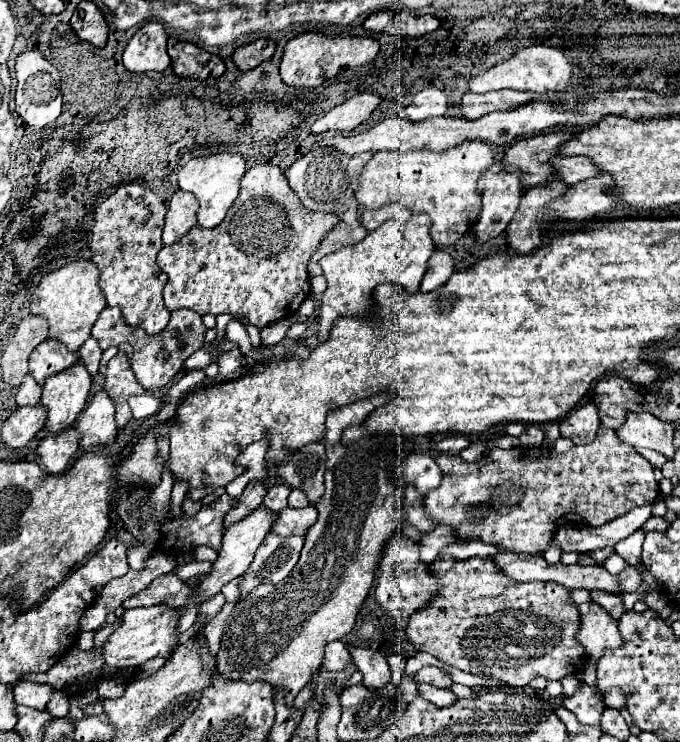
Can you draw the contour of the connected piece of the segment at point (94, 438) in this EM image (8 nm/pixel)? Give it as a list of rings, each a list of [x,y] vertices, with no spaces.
[[[97,392],[93,400],[87,404],[83,410],[81,418],[77,420],[77,430],[83,434],[81,438],[81,448],[91,450],[91,448],[103,448],[109,446],[115,440],[117,434],[117,424],[115,424],[115,406],[105,396],[105,392]]]

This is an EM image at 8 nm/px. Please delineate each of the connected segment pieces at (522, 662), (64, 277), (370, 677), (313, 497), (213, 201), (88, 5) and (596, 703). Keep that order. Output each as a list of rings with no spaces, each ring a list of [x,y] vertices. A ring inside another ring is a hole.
[[[445,556],[445,558],[437,558],[429,568],[431,568],[431,574],[435,576],[435,580],[441,584],[439,592],[433,594],[433,598],[429,600],[429,604],[425,608],[417,610],[409,618],[409,626],[407,626],[407,636],[409,636],[411,644],[419,652],[427,652],[427,654],[443,660],[445,664],[455,666],[455,668],[459,668],[463,672],[471,672],[471,674],[481,676],[481,678],[495,678],[495,680],[501,680],[501,682],[505,682],[509,686],[527,686],[535,676],[545,676],[549,680],[561,680],[563,676],[573,674],[583,666],[585,650],[575,640],[575,634],[577,634],[577,628],[579,628],[579,612],[577,612],[577,606],[569,598],[569,590],[565,590],[563,586],[559,586],[555,582],[517,582],[517,580],[509,580],[495,566],[495,562],[491,558],[481,558],[481,556],[473,556],[473,558],[467,558],[467,560],[453,560],[453,558]]]
[[[75,260],[43,276],[39,286],[31,294],[29,300],[31,314],[45,316],[49,324],[49,336],[61,340],[69,348],[69,352],[77,352],[83,346],[83,342],[91,336],[93,322],[105,308],[105,296],[99,290],[97,280],[99,270],[91,260]]]
[[[353,648],[351,656],[363,674],[363,686],[369,690],[379,690],[389,682],[389,666],[381,652],[375,652],[371,648]]]
[[[323,442],[307,444],[291,460],[283,466],[277,466],[279,476],[291,486],[305,492],[309,504],[317,504],[321,500],[323,488],[323,474],[325,474],[325,446]]]
[[[213,154],[203,158],[191,158],[181,170],[179,170],[179,188],[191,192],[199,200],[199,212],[197,222],[203,228],[215,228],[225,218],[229,206],[239,194],[239,178],[245,174],[245,160],[239,154]]]
[[[79,2],[79,6],[75,8],[69,24],[81,40],[91,42],[97,48],[105,46],[109,28],[105,24],[105,18],[103,18],[101,10],[93,2]]]
[[[579,682],[573,696],[563,698],[563,706],[571,710],[581,724],[599,724],[601,712],[605,710],[601,692],[585,682]]]

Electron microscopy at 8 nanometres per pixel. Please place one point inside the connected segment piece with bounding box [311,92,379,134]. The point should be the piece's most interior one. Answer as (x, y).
(343, 118)

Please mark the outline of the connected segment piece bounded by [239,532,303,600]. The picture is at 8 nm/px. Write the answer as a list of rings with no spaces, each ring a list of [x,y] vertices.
[[[269,532],[255,552],[251,566],[239,582],[241,600],[261,584],[277,584],[293,570],[303,546],[301,536],[279,536]]]

